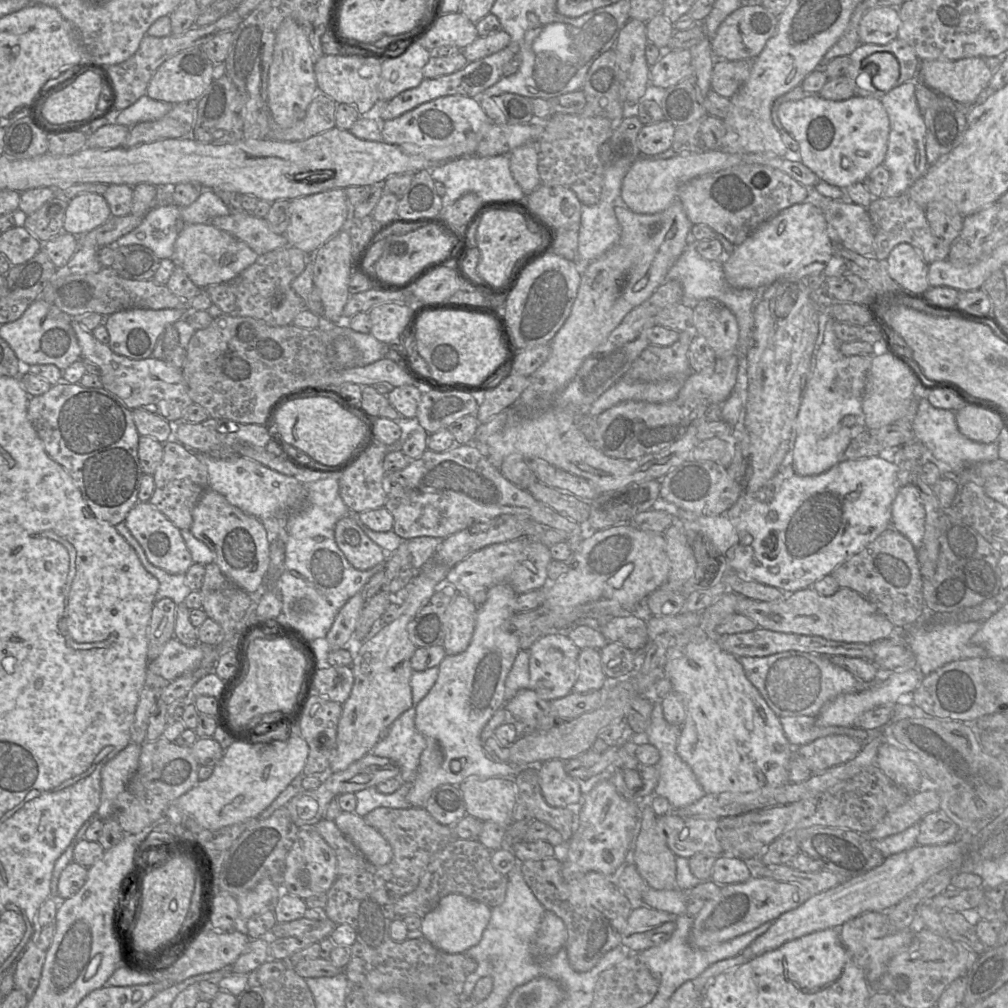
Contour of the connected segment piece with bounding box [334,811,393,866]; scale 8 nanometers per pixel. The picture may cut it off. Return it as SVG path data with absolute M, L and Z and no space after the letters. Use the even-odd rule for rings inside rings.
M341 811L334 822L371 864L384 866L391 861L392 847L376 829L366 823L363 817L354 812Z

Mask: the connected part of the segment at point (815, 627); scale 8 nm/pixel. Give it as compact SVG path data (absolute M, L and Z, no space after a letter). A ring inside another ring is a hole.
M811 586L770 602L742 596L737 602L736 612L751 618L758 627L767 630L848 643L871 644L892 636L898 630L875 605L847 587L839 588L831 596L822 596Z

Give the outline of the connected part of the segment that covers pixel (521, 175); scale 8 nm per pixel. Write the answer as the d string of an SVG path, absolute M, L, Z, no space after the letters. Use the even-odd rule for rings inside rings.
M527 143L522 145L514 150L512 150L508 154L501 154L501 155L508 155L510 160L510 171L517 182L517 184L522 189L525 199L526 196L533 192L538 186L540 186L541 179L540 174L538 171L538 154L537 154L537 143Z

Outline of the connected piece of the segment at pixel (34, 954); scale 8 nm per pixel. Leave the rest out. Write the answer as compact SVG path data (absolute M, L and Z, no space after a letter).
M30 940L14 965L14 988L23 991L28 998L33 995L39 984L45 958L46 951Z

